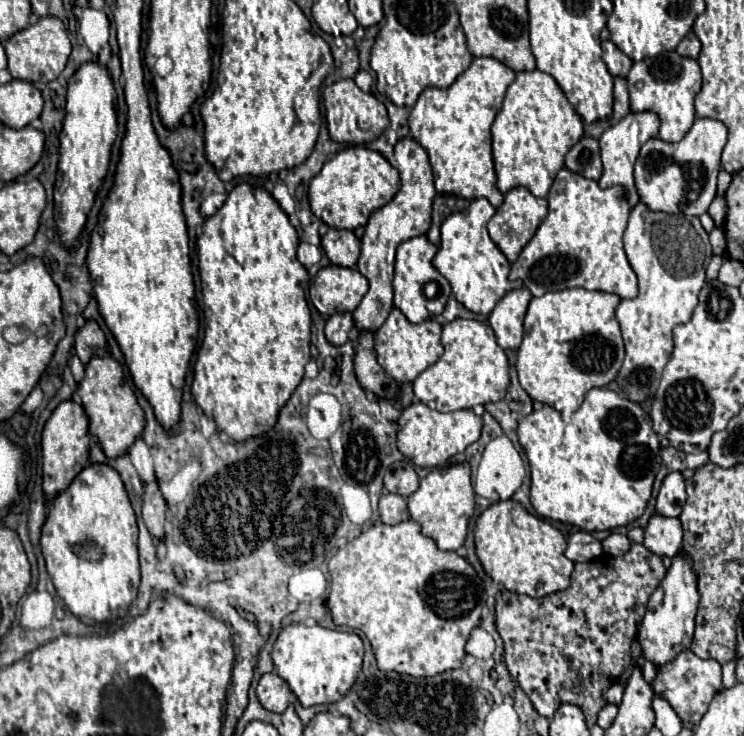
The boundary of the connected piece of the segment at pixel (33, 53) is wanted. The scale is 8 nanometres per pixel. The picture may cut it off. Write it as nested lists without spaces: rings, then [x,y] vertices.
[[[46,16],[40,18],[34,26],[28,26],[20,32],[16,32],[12,38],[8,38],[4,42],[6,48],[6,56],[8,56],[8,70],[12,74],[12,78],[16,80],[28,80],[32,84],[36,82],[52,82],[60,76],[60,72],[64,70],[68,56],[70,56],[70,40],[66,34],[64,24],[54,18],[54,16]]]

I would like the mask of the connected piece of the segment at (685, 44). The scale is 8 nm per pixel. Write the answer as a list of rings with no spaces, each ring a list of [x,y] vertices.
[[[690,32],[690,34],[688,34],[688,36],[678,44],[676,52],[678,52],[680,56],[688,56],[688,58],[696,60],[698,54],[700,54],[700,40],[696,38],[696,34]]]

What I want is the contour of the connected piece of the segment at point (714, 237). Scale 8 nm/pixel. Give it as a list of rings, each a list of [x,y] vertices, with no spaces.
[[[714,228],[710,232],[710,244],[712,244],[712,252],[716,256],[726,256],[726,252],[724,252],[724,248],[726,248],[726,236],[724,236],[724,232],[720,228]]]

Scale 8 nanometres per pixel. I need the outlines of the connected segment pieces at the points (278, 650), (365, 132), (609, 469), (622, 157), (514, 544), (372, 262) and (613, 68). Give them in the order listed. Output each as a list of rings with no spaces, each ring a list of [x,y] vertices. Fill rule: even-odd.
[[[290,624],[282,628],[272,652],[276,674],[288,682],[290,690],[296,694],[304,708],[342,700],[360,674],[362,656],[364,648],[358,634],[328,630],[318,624]]]
[[[352,78],[338,80],[332,86],[324,88],[324,106],[330,138],[340,144],[368,144],[376,140],[388,124],[386,108],[374,96],[362,92]]]
[[[592,388],[570,418],[562,418],[552,406],[540,406],[524,416],[518,424],[518,440],[530,462],[530,502],[542,518],[596,532],[628,526],[644,514],[660,468],[660,444],[648,412],[640,404],[630,402],[608,388]]]
[[[630,112],[628,116],[624,116],[618,124],[610,126],[600,136],[600,152],[602,152],[604,172],[602,172],[602,178],[598,180],[598,184],[600,184],[600,188],[608,188],[608,186],[616,186],[616,184],[628,188],[628,192],[631,194],[631,203],[629,203],[631,209],[639,202],[634,178],[632,178],[632,168],[634,168],[634,162],[638,158],[642,144],[646,144],[652,136],[658,136],[658,128],[660,128],[660,120],[656,114],[652,114],[652,112],[632,114]]]
[[[516,500],[490,504],[474,524],[476,556],[486,574],[514,594],[544,598],[552,592],[566,590],[574,562],[564,556],[566,538],[552,524],[532,516]]]
[[[412,138],[398,140],[389,162],[400,172],[402,184],[400,184],[400,190],[396,192],[396,196],[368,218],[366,232],[362,236],[362,252],[360,252],[356,266],[358,266],[360,274],[366,276],[366,280],[370,282],[370,290],[362,298],[358,308],[352,312],[354,326],[360,332],[376,332],[384,324],[388,312],[392,310],[392,306],[394,306],[392,304],[392,278],[394,278],[396,248],[400,242],[428,232],[432,200],[436,196],[428,154],[418,142],[414,142]]]
[[[612,40],[602,42],[602,50],[604,50],[604,56],[602,56],[602,58],[604,58],[610,74],[612,74],[612,76],[626,76],[628,70],[630,70],[630,66],[632,66],[634,62],[632,62],[624,52],[620,52],[620,50],[616,48],[616,44],[612,44]]]

